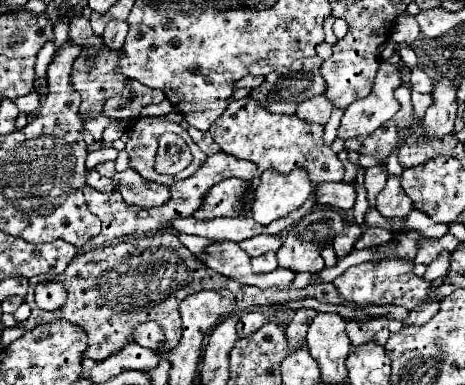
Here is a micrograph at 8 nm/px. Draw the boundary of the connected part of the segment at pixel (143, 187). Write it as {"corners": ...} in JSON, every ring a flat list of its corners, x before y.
{"corners":[[131,167,125,169,123,173,115,173,113,183,115,183,115,189,123,195,125,201,139,205,139,207,145,207,145,209,163,205,169,199,169,187,143,179]]}

